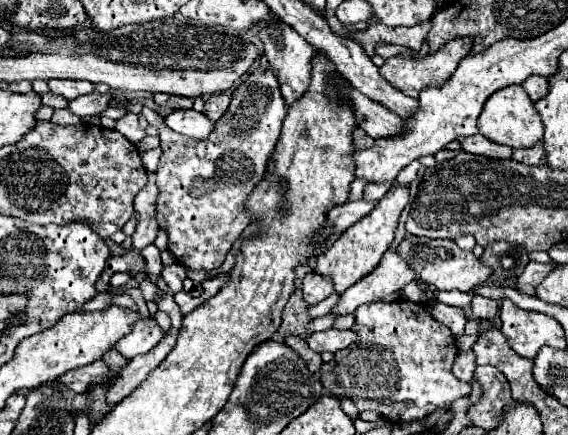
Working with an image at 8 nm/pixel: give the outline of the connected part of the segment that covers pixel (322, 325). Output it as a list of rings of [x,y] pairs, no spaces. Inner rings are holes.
[[[327,314],[323,317],[319,317],[311,321],[309,329],[307,330],[304,338],[307,339],[313,332],[320,332],[332,327],[336,317],[332,314]]]

